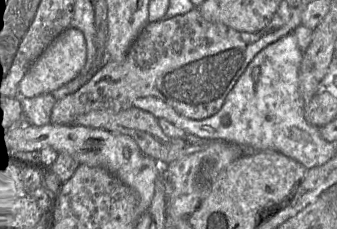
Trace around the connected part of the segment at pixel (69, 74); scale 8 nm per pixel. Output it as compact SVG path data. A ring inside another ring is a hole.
M67 28L44 50L34 64L23 74L16 86L20 97L33 98L51 93L67 84L82 71L86 61L86 45L82 32Z

